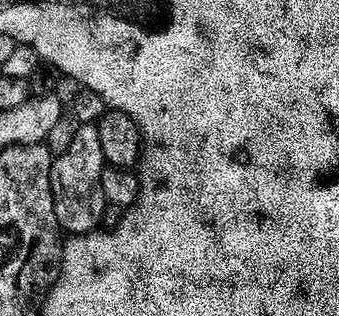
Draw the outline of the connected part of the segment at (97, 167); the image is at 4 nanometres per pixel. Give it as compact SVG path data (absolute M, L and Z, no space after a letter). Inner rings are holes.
M95 124L79 125L70 146L53 155L52 197L56 217L65 233L95 232L100 228L100 219L106 203L102 194L104 167L106 165L102 154L102 141L98 138Z

